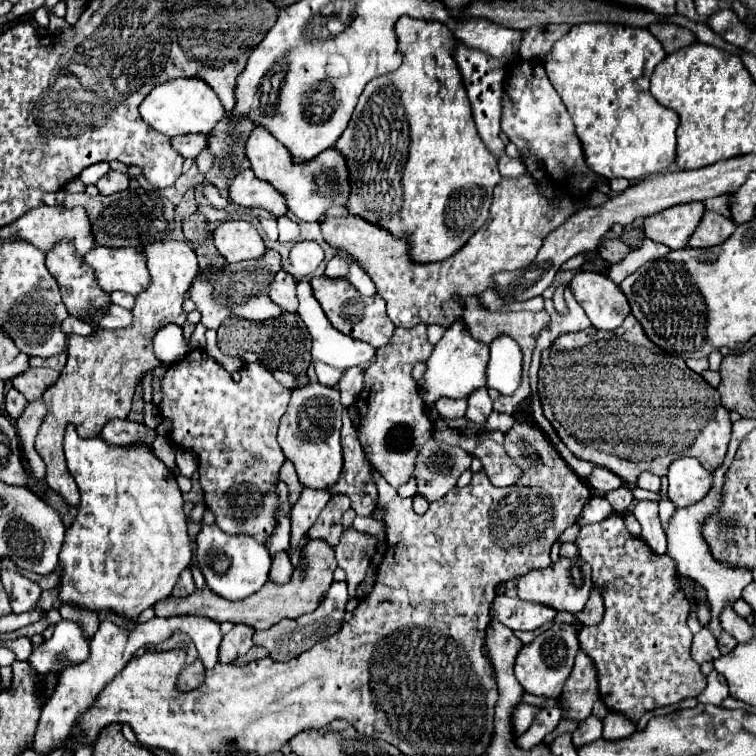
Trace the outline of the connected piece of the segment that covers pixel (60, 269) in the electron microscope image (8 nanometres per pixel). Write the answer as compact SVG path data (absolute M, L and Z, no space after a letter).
M62 239L60 243L56 243L48 253L46 253L46 267L50 271L50 275L58 281L60 291L62 291L62 301L68 307L68 313L76 319L82 321L94 321L94 313L96 311L106 311L112 301L110 301L110 293L104 291L98 283L96 283L96 275L94 269L90 265L84 263L84 259L76 253L74 245L66 239Z

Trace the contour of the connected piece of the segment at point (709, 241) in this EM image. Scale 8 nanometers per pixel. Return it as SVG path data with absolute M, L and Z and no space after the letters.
M706 211L704 217L702 217L702 221L700 221L700 225L692 233L688 245L690 247L720 245L720 243L724 243L724 239L728 239L732 235L734 229L736 229L736 225L732 223L732 219L726 219L724 215Z

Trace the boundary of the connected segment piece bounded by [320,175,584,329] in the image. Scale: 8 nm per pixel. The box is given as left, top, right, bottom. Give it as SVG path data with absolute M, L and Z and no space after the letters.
M520 175L518 179L502 179L496 189L494 189L494 203L490 207L490 217L488 221L470 237L470 241L452 257L448 257L446 261L440 263L428 263L428 265L414 265L408 255L406 249L408 245L400 239L396 239L394 235L388 235L382 227L370 225L368 221L354 217L354 215L346 215L346 217L328 217L320 223L324 241L338 249L338 251L346 251L350 255L354 255L358 259L358 265L362 267L364 273L370 275L370 279L376 285L376 293L386 301L388 307L388 317L392 319L392 323L396 327L416 327L420 323L424 325L440 325L444 329L448 329L454 321L462 321L464 317L464 301L470 295L478 295L486 289L492 287L492 275L498 271L514 271L520 269L528 263L532 263L532 259L538 255L544 237L554 231L560 223L564 223L564 219L568 219L570 215L574 215L576 211L580 211L584 207L584 201L570 197L562 191L556 191L558 195L558 203L550 201L538 187L538 181L530 175Z

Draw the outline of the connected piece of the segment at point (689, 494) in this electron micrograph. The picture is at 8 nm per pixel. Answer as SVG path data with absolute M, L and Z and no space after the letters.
M676 459L668 469L668 499L674 507L690 507L704 499L712 487L712 473L696 459Z

